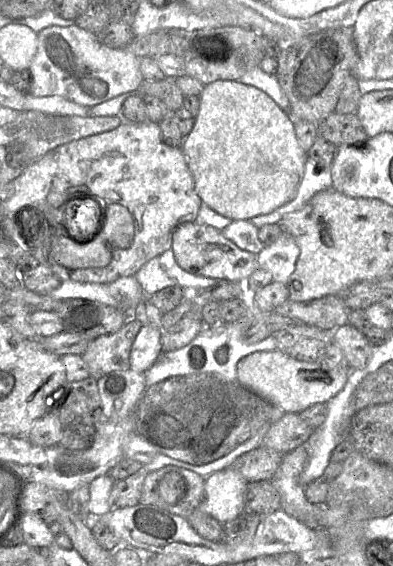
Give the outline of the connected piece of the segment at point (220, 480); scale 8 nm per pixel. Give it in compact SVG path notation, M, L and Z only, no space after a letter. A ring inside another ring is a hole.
M229 467L206 477L204 497L199 509L226 525L245 512L249 482Z

